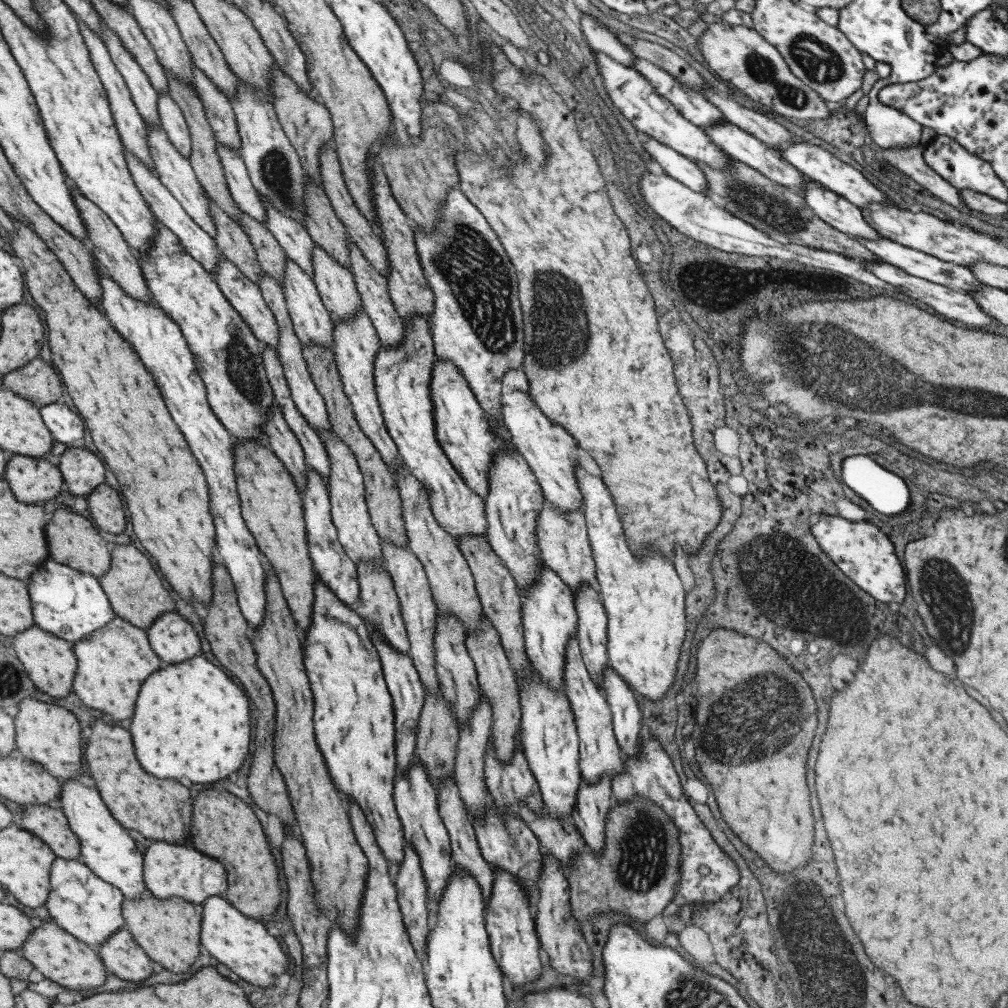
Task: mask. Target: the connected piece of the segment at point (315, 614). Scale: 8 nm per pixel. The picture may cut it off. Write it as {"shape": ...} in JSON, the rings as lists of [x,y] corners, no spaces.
{"shape":[[[317,576],[313,592],[310,623],[304,634],[299,635],[303,646],[303,666],[312,692],[314,741],[333,784],[345,794],[347,800],[355,800],[362,810],[382,855],[387,861],[399,864],[403,858],[405,836],[394,809],[392,792],[396,774],[394,710],[391,695],[384,683],[380,660],[373,649],[364,620],[343,604],[329,587],[321,584]]]}

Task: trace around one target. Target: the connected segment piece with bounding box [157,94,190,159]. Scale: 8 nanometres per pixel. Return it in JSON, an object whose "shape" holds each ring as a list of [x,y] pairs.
{"shape":[[[158,94],[157,112],[169,142],[187,159],[190,153],[188,128],[182,112],[168,94]]]}

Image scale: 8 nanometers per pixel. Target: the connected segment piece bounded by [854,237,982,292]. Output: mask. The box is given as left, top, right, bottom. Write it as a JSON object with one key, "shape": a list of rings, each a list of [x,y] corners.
{"shape":[[[855,237],[854,239],[859,241],[867,250],[870,250],[878,260],[889,263],[891,266],[896,266],[910,275],[946,286],[954,291],[976,291],[982,283],[972,275],[972,272],[967,266],[964,267],[953,264],[952,262],[943,262],[924,252],[919,252],[918,250],[913,250],[913,248],[907,248],[896,242],[891,242],[888,238],[879,237],[875,240],[867,240],[861,237]]]}

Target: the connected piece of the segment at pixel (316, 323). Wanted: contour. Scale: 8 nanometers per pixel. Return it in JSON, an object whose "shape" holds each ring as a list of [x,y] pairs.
{"shape":[[[286,256],[284,262],[284,271],[282,278],[282,293],[284,294],[284,303],[292,322],[293,333],[300,340],[301,345],[321,345],[327,347],[331,352],[333,348],[333,330],[332,318],[330,312],[323,306],[318,295],[318,290],[310,276],[305,274],[304,270],[299,268],[289,257]]]}

